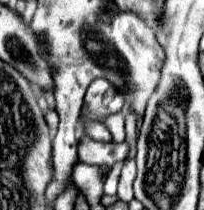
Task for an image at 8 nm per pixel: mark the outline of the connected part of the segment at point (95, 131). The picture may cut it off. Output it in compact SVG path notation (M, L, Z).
M99 123L95 127L93 125L83 125L83 131L85 131L87 137L93 137L97 141L111 141L111 133L105 129L103 123Z

